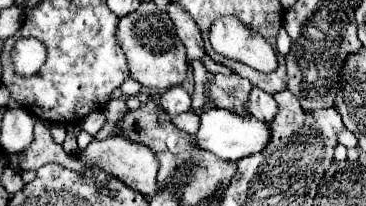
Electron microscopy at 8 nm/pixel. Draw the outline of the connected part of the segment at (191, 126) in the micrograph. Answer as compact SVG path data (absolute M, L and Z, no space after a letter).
M189 111L172 117L172 122L178 129L194 135L199 128L200 117Z

